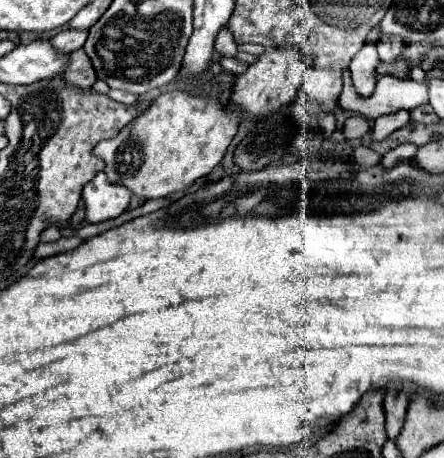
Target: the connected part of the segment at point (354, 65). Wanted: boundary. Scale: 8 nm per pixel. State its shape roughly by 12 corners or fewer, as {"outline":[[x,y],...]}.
{"outline":[[367,43],[351,61],[349,71],[361,97],[377,83],[373,57],[377,43]]}

